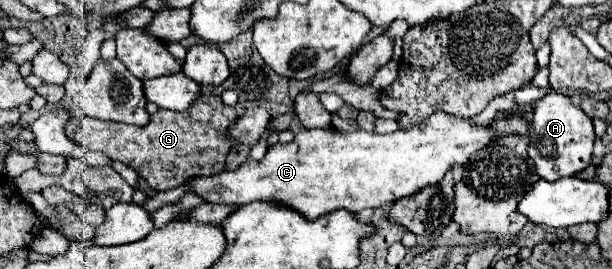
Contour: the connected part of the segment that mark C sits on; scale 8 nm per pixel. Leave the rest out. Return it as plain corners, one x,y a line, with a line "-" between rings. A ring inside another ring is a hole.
434,112
420,124
392,134
364,130
332,132
322,128
302,130
292,142
272,146
262,160
248,158
234,172
200,176
190,180
190,186
206,202
242,206
256,200
272,200
288,204
308,220
314,220
340,208
360,212
364,208
394,204
404,196
438,184
452,166
468,164
470,156
492,140
510,134
524,136
530,130
532,124
522,114
510,114
488,124
474,124
470,118
458,118
446,112

